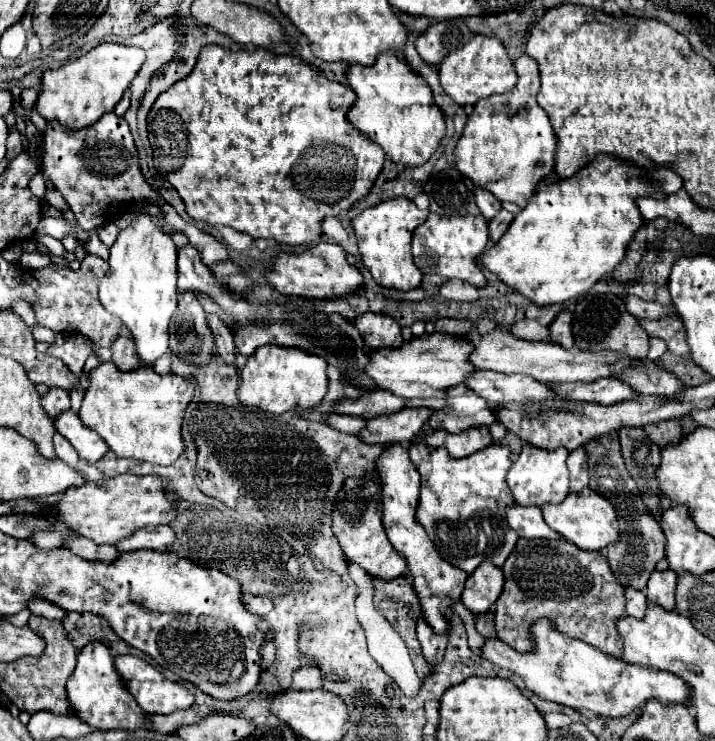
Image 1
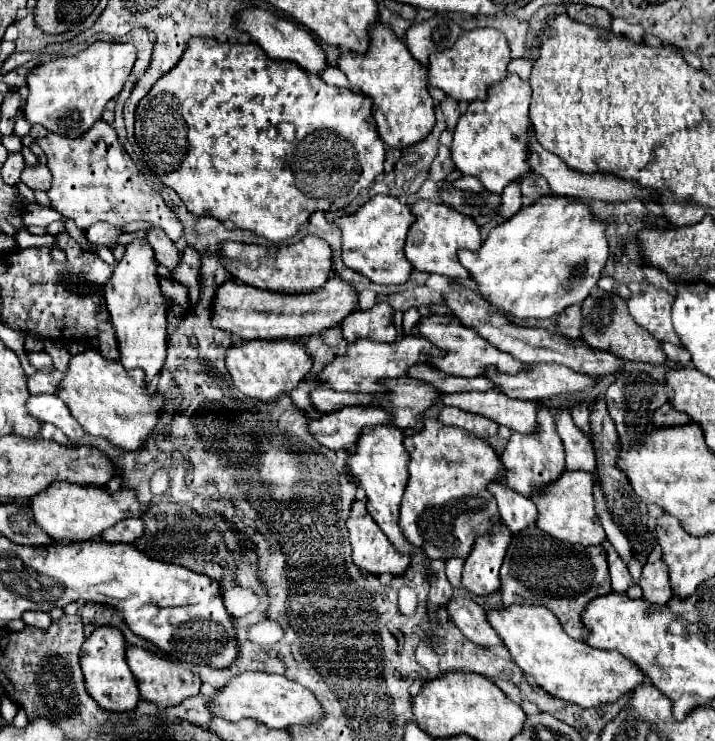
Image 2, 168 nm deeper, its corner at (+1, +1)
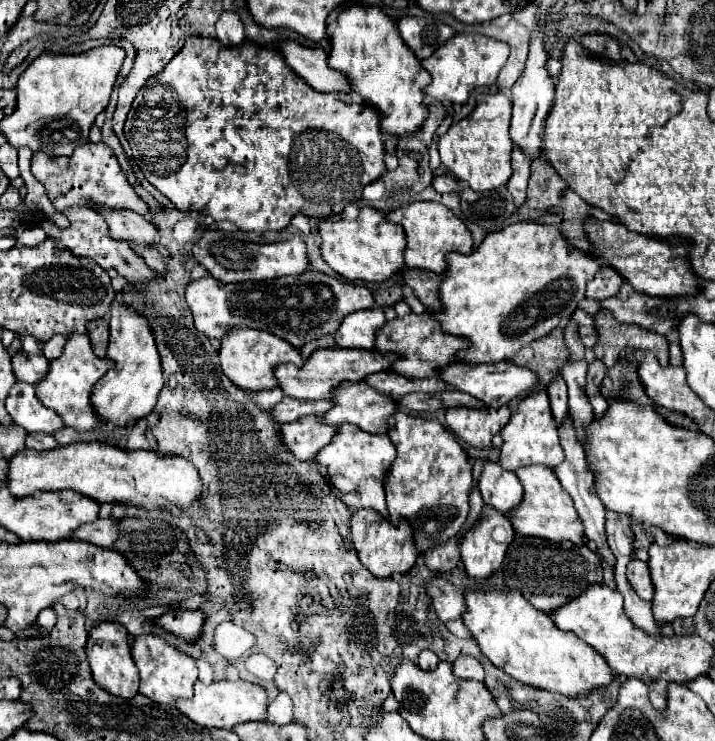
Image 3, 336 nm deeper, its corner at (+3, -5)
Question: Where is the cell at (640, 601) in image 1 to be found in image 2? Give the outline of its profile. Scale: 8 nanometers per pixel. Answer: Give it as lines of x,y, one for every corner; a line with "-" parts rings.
607,544
607,562
609,562
613,590
615,592
627,592
627,588
631,584
631,576
629,576
625,562
621,560
621,556
615,552
615,548
611,544

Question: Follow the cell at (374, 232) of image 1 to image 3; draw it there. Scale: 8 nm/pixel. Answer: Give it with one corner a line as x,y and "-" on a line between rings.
371,206
361,208
355,220
321,220
319,222
321,234
321,254
325,262
341,274
345,280
365,280
365,282
385,282
401,268
405,268
403,250
405,250
405,230
399,224
387,220
385,212
375,210

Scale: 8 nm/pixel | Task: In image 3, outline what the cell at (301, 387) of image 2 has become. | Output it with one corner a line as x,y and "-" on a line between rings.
273,388
273,390
259,392
259,394
249,392
249,396
251,396
251,400
253,400
259,408
273,408
275,404
279,404
279,402
281,402
283,392
281,392
281,388

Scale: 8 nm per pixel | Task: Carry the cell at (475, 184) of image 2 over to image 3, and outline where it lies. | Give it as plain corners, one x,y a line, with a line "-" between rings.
445,174
445,176
435,176
433,180
433,188
439,192
439,194
459,194
461,192
461,184
457,178

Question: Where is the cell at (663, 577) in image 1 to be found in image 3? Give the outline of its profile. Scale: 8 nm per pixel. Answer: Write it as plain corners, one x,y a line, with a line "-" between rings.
633,558
627,566
627,580
641,600
653,600
653,582
649,580
649,566

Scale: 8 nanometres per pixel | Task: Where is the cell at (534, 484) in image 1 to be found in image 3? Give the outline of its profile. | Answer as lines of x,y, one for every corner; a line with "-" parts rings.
539,390
531,396
525,396
519,404
517,404
517,412
511,416
511,420
505,424
505,428
501,430
503,436
503,448
501,448
501,460
499,464
505,470
515,472
517,468
521,468
521,462
539,462
547,468
557,468
557,464
561,464
563,456
563,448
559,444
559,436
557,436
557,426
549,408
549,398
545,390

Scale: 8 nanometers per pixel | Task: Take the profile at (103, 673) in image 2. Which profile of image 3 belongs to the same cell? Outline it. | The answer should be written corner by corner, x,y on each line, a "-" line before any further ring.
101,622
89,632
87,640
87,660
93,672
93,680
105,688
105,692
113,696
121,696
123,700
131,700
139,688
139,672
131,660
131,648
127,644
127,630
117,622

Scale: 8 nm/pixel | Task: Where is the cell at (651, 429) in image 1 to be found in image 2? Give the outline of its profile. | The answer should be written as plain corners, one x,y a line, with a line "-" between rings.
665,402
661,408
655,410
653,414
653,422
655,426
675,426
675,424
687,424
691,418
683,412
677,412
669,402

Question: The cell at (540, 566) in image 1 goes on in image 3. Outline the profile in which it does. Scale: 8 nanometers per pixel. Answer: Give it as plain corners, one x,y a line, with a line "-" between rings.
515,534
515,542
509,544
501,570
507,588
521,590
521,594
547,616
581,596
591,584
601,584
601,558
587,546
551,542
521,534

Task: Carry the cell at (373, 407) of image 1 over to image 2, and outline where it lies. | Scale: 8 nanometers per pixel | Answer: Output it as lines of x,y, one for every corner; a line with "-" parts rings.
319,386
315,388
311,394
311,404
317,412
321,414
329,414
335,412
343,406
367,406
371,402
369,394
343,394
343,392
335,392
327,386

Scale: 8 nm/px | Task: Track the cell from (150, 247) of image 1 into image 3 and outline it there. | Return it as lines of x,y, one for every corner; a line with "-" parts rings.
115,302
109,326
111,326
111,338
109,338
107,356
115,362
115,368
111,368
95,384
91,402
95,406
95,412
105,422
111,422
115,426
125,426
129,420
139,420
153,410
157,402
157,394
163,388
161,356
153,340
153,328
149,328
149,320
133,312
127,304

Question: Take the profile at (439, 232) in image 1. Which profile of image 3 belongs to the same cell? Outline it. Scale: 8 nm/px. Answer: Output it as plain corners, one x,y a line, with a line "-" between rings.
413,202
407,208
399,208
395,212
389,212
387,218
405,228
405,236
407,236
405,264
409,268
421,268
421,270
443,274
447,270
445,256
449,252
459,252
459,254
471,254
473,252
471,232
443,204
437,204
437,202

